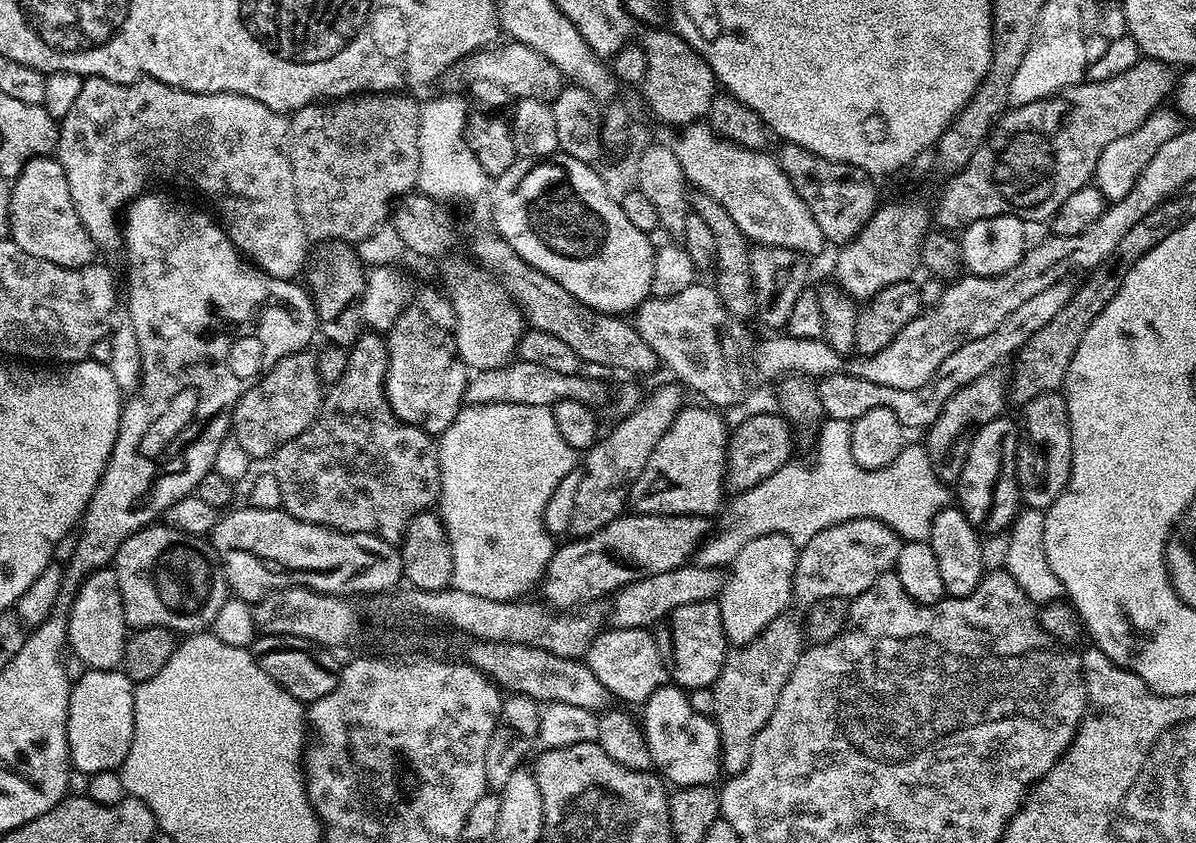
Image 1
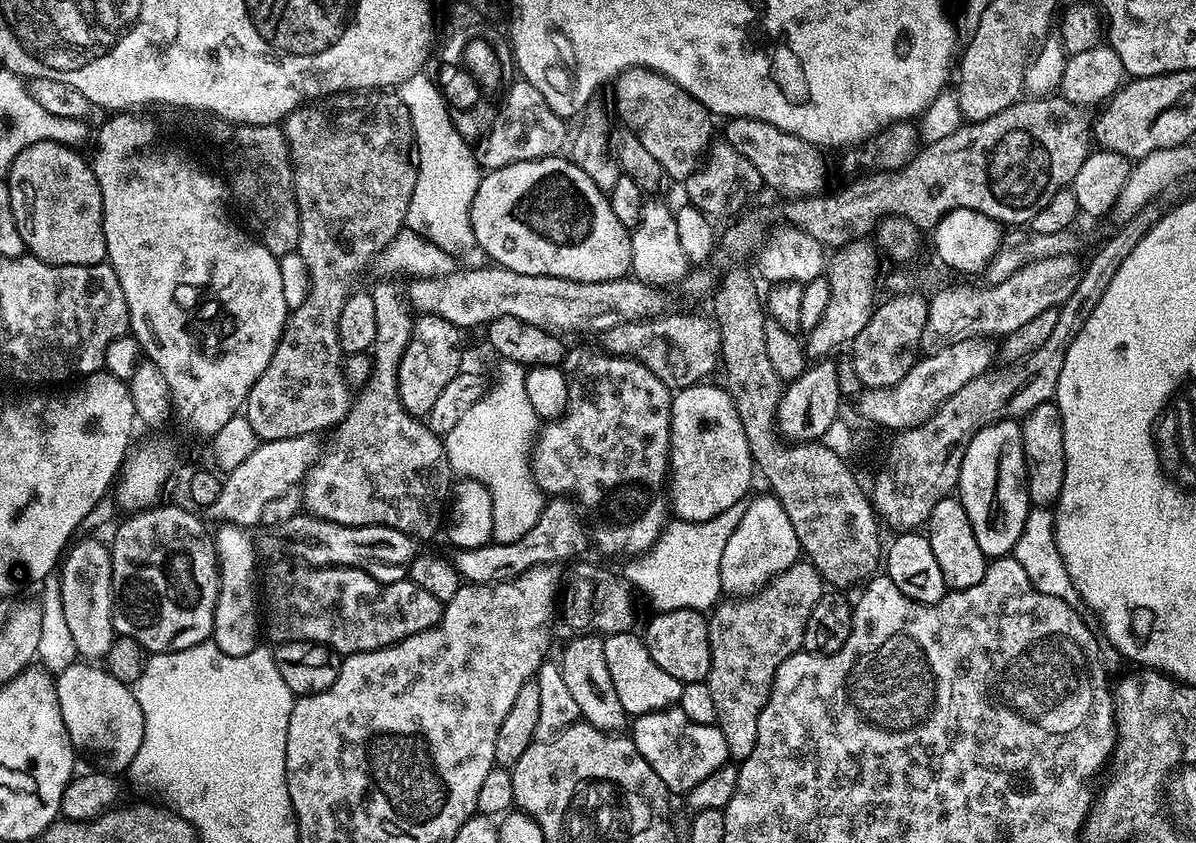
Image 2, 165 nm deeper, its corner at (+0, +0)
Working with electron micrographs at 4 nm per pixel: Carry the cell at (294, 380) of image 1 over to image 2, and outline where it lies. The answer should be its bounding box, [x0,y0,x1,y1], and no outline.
[246,90,417,442]

